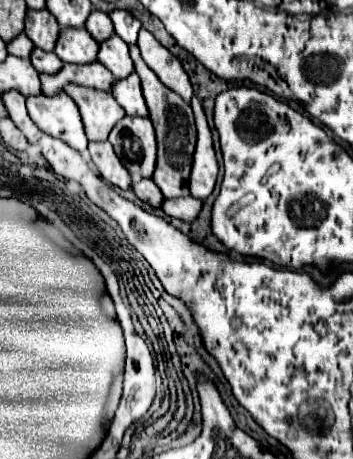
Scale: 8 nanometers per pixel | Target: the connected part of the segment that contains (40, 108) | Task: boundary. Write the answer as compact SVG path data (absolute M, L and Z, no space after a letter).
M60 93L56 97L28 97L26 107L32 121L44 133L64 141L76 151L84 151L88 147L88 139L84 135L84 125L80 121L76 103L66 93Z

